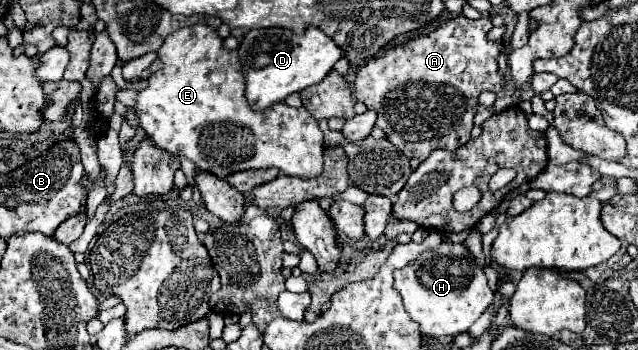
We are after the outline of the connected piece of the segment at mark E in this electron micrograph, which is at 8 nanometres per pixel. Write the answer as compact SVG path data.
M202 22L180 28L164 40L158 56L162 56L164 68L148 78L148 86L144 90L138 90L134 106L142 128L158 144L158 148L170 154L184 154L198 170L208 170L222 180L240 170L272 166L288 176L322 176L324 134L318 122L306 112L306 108L290 108L284 102L274 104L264 112L250 112L244 100L244 78L240 74L238 54L222 48L222 38L214 28Z

